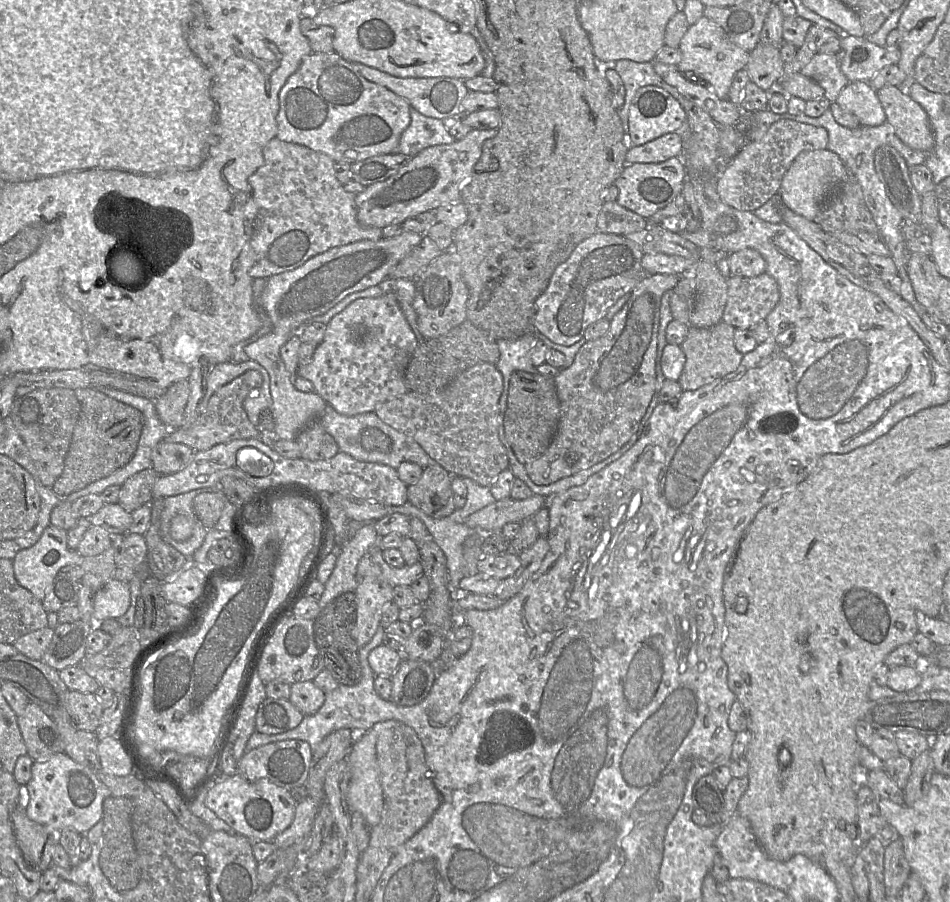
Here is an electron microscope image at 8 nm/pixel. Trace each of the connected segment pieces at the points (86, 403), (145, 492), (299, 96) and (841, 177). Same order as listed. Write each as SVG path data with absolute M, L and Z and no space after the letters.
M78 388L74 392L81 404L81 411L63 471L51 487L58 496L78 492L121 470L133 458L145 423L145 417L138 409L95 388Z
M153 467L142 470L128 478L121 486L119 504L129 513L150 504L152 488L158 474Z
M313 52L303 59L279 92L276 138L324 153L336 163L353 164L373 156L397 153L401 134L411 121L410 109L405 99L364 78L351 63L335 52Z
M829 149L805 151L785 173L779 189L781 203L808 220L814 220L832 192L850 176L840 157Z

